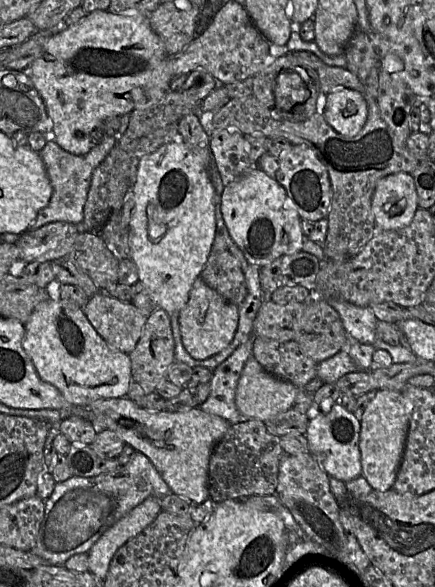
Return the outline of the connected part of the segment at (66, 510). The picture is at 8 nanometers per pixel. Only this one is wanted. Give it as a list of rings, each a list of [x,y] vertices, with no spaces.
[[[138,451],[129,463],[111,473],[96,477],[72,476],[56,482],[52,494],[44,500],[44,516],[30,552],[49,565],[64,565],[71,556],[88,553],[107,529],[146,498],[161,499],[171,493],[151,461]]]

